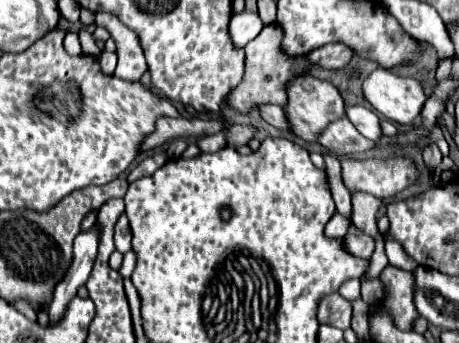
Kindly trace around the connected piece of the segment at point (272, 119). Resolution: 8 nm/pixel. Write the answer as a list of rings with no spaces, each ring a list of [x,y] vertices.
[[[262,105],[260,107],[260,115],[272,127],[276,127],[280,131],[290,131],[290,125],[288,125],[288,119],[286,119],[284,107],[278,107],[278,105]]]

